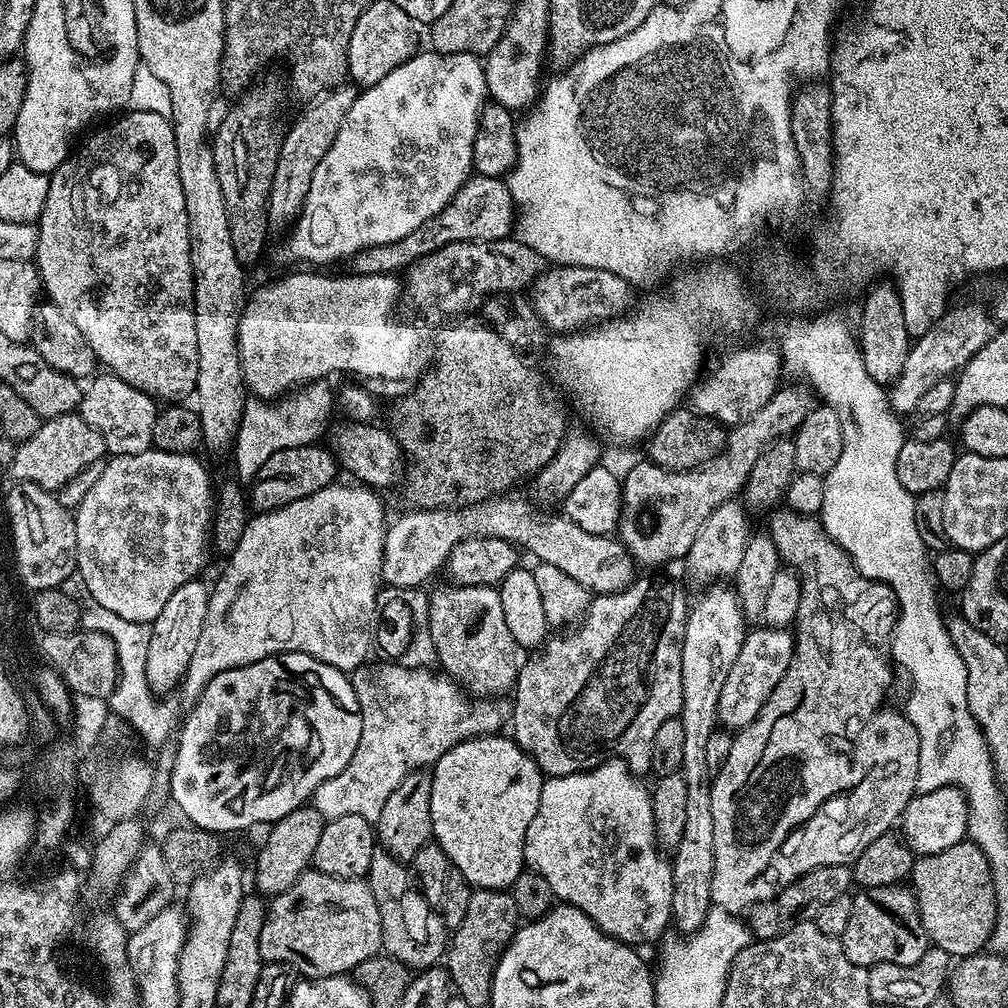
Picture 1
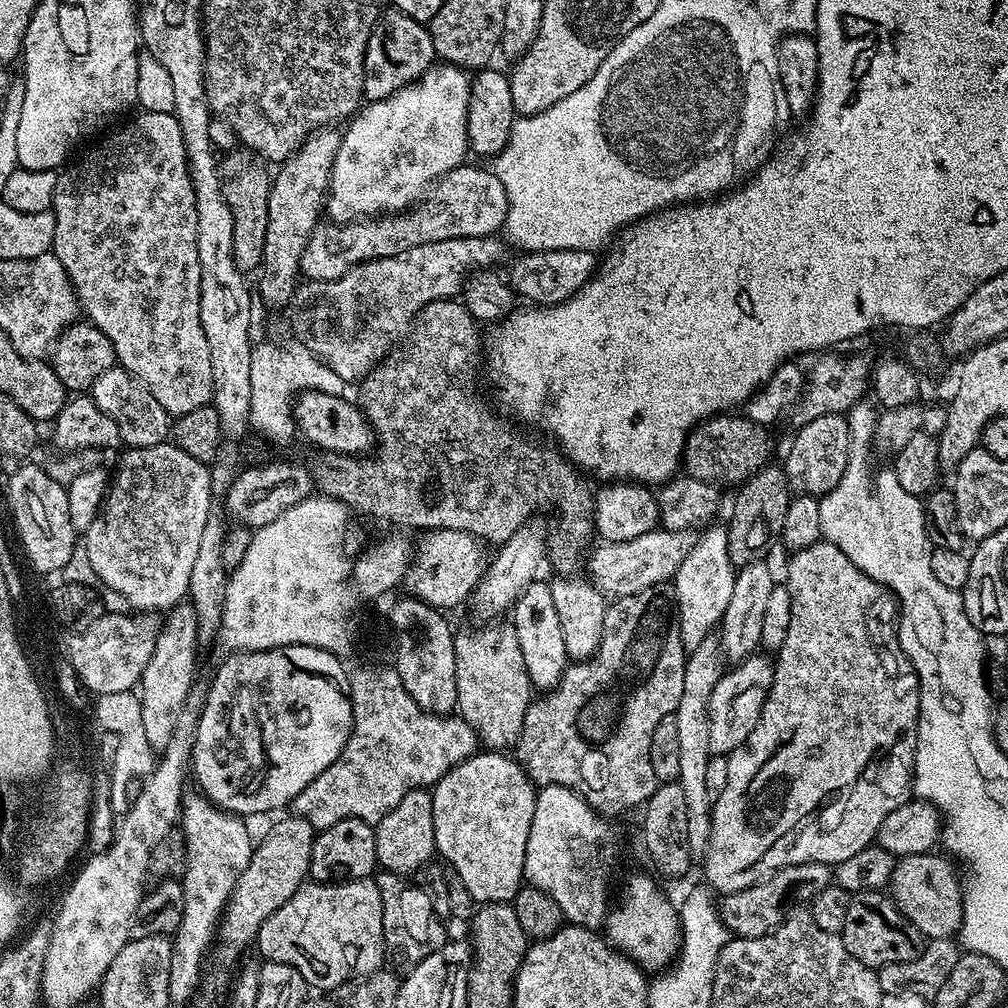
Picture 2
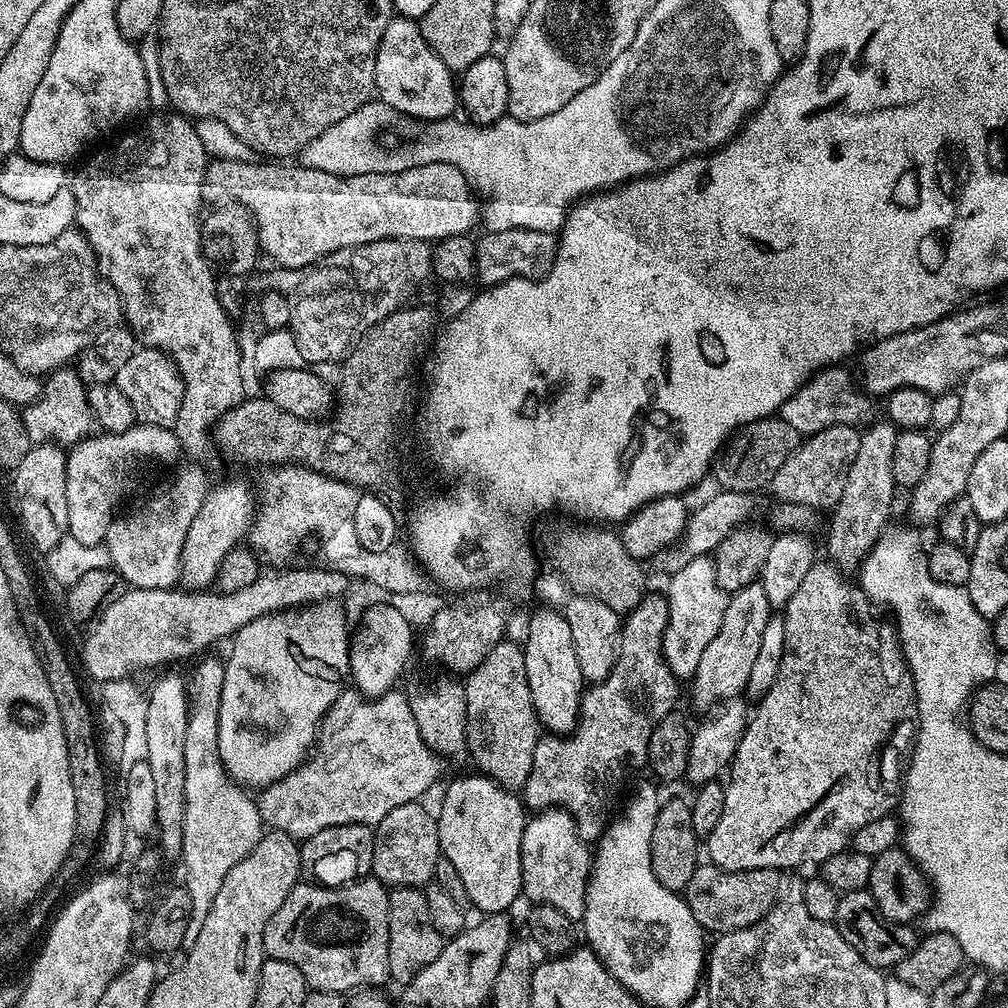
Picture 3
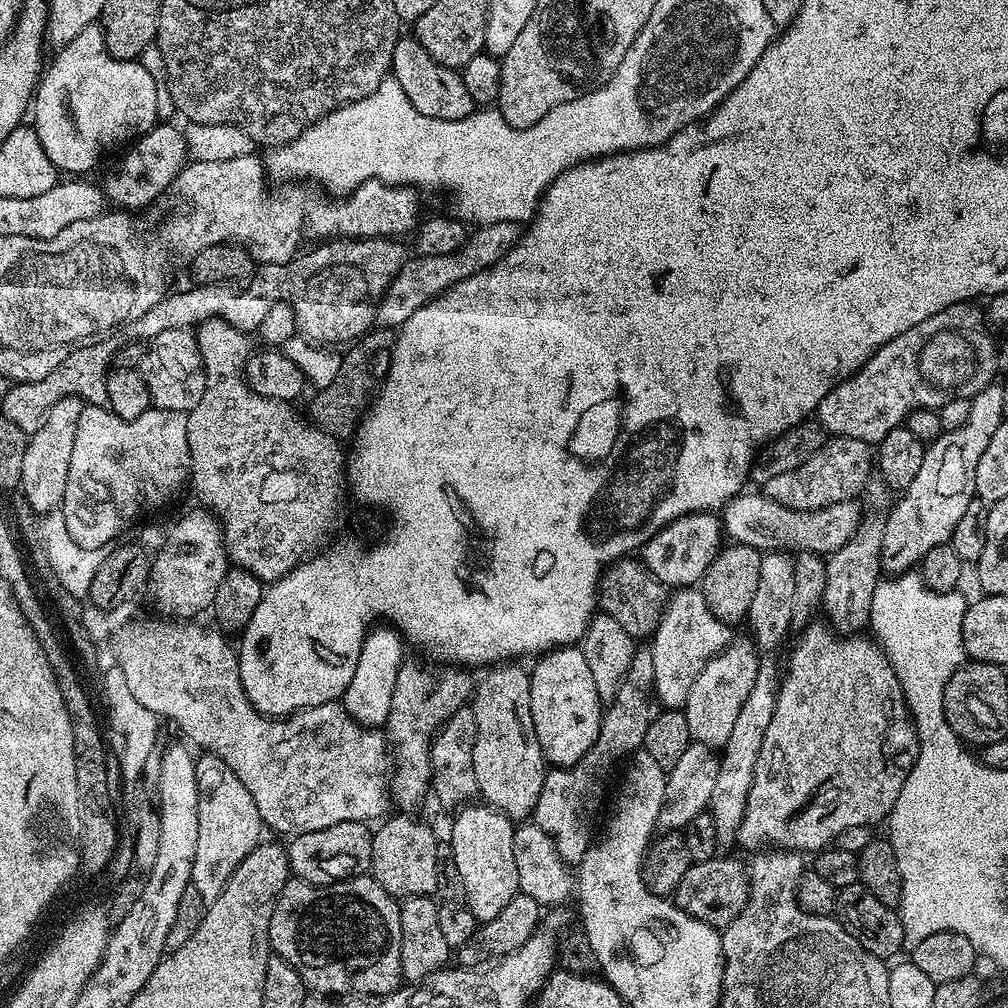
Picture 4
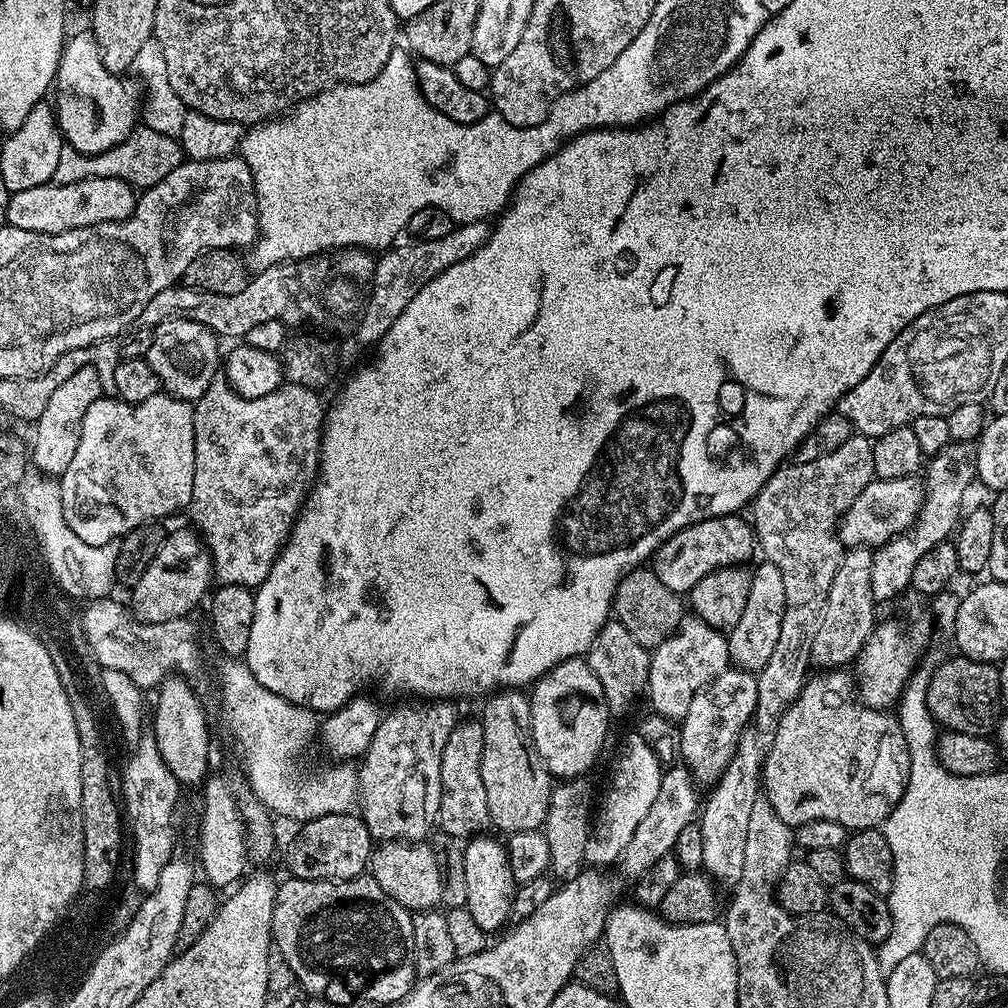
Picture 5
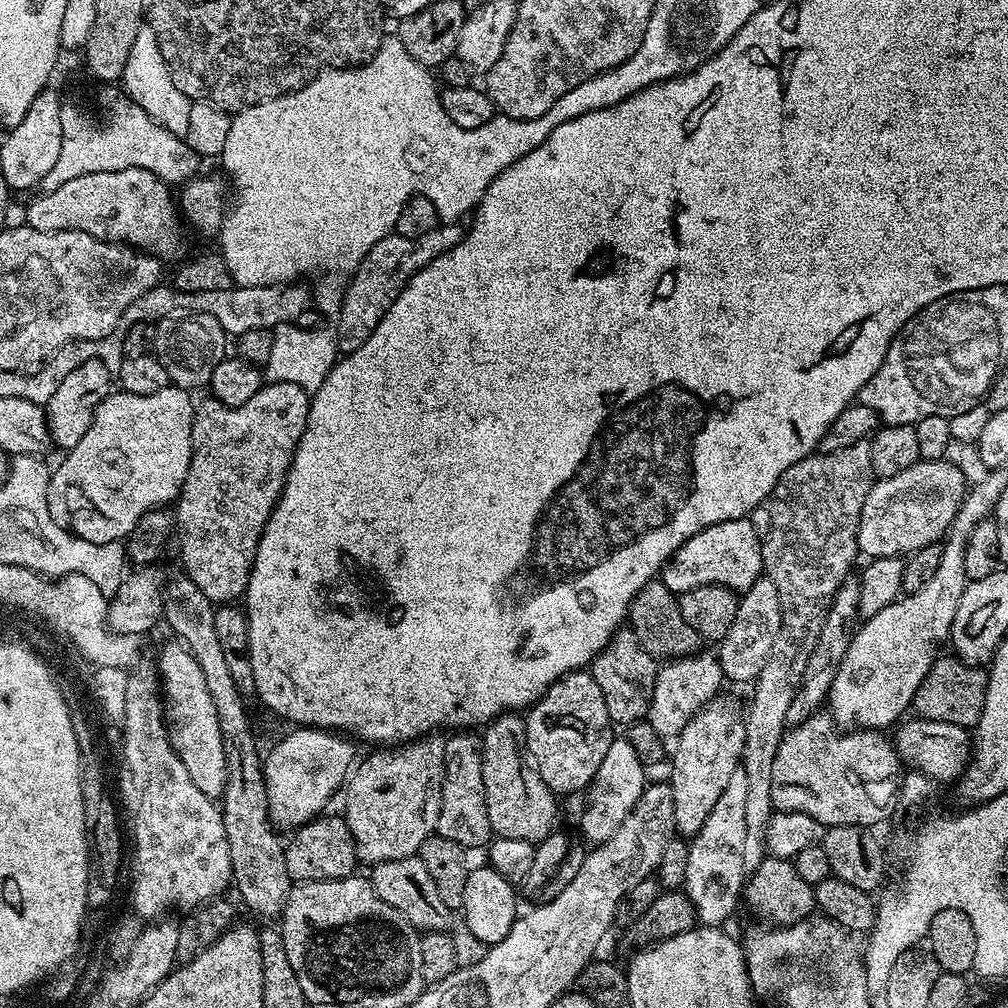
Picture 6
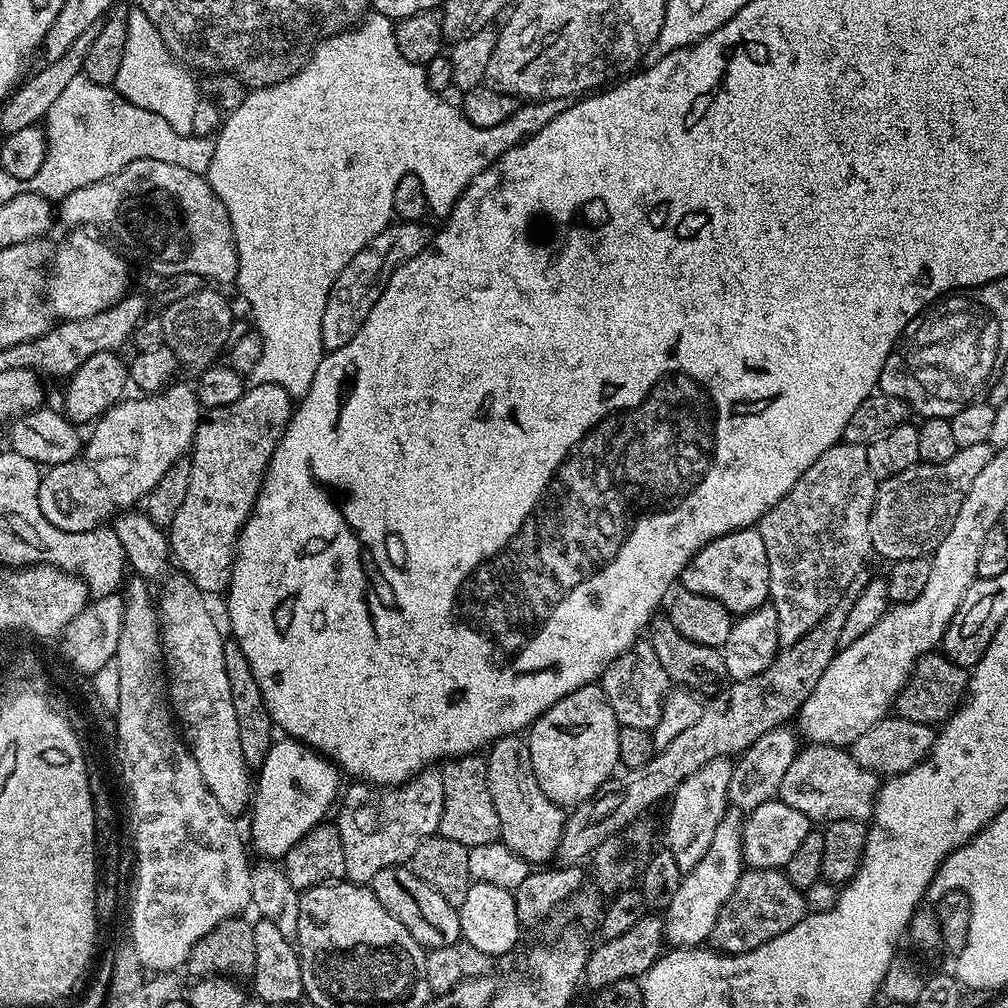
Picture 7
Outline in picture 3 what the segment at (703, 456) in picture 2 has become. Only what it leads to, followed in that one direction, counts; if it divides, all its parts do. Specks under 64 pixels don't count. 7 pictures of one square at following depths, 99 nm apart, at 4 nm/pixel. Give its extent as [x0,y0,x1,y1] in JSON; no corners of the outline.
[714,415,802,494]

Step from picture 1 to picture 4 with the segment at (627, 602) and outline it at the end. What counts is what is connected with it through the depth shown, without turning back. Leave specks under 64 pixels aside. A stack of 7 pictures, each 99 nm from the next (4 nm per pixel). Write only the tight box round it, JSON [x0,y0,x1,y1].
[531,646,657,865]

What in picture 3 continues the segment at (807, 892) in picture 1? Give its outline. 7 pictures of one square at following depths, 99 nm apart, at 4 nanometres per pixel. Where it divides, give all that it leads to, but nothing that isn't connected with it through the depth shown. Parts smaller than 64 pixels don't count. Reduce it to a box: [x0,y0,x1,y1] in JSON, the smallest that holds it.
[682,862,782,934]

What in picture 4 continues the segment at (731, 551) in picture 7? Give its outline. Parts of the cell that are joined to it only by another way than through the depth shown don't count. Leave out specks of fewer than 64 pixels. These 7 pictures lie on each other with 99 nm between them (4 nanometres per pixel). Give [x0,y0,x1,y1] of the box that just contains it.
[642,512,722,590]

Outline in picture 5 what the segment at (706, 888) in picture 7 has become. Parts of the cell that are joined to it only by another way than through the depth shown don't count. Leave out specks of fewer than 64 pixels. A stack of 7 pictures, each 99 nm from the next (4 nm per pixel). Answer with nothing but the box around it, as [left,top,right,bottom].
[698,731,762,886]

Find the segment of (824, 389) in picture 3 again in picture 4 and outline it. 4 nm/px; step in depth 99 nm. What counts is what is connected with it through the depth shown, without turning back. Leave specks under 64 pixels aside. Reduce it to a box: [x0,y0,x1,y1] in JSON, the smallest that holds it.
[820,302,997,446]

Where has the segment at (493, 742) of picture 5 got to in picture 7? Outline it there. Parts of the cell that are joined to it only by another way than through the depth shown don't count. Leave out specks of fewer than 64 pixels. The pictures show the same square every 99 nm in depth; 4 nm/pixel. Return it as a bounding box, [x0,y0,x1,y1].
[486,734,566,866]

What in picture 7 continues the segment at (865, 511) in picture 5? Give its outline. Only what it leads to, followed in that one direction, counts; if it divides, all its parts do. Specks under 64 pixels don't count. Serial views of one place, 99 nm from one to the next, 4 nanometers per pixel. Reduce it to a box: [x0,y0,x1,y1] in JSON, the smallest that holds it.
[870,444,994,562]

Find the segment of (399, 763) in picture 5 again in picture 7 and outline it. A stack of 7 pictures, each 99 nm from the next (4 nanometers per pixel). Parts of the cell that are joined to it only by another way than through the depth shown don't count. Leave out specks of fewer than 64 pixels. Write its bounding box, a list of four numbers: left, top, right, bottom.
[334,770,444,886]

